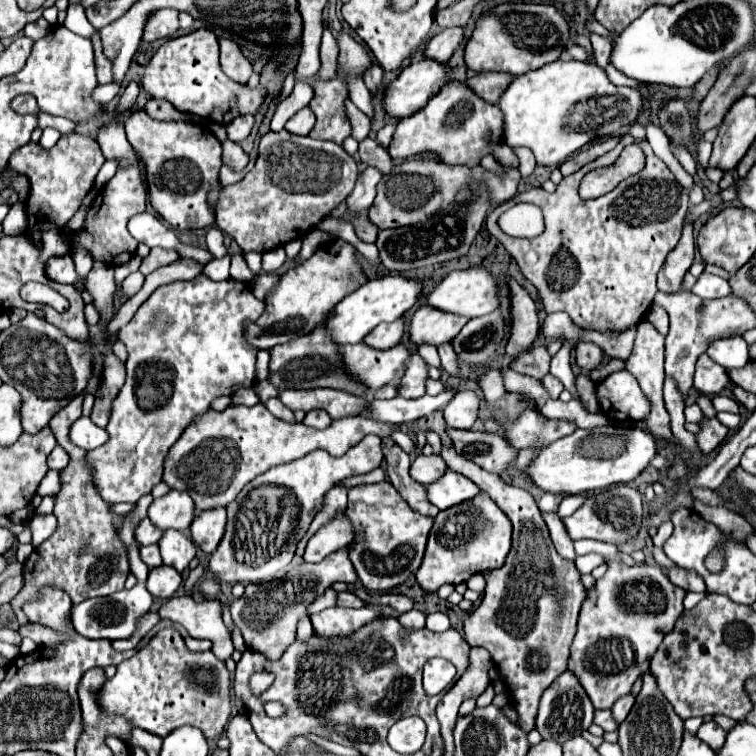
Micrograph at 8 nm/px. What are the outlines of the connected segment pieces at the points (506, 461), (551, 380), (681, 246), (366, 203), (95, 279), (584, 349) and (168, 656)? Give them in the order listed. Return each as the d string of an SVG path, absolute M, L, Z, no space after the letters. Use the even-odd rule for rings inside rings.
M447 428L455 450L487 472L501 474L517 458L517 450L501 434Z
M547 374L542 379L542 383L549 393L549 396L553 399L558 399L561 394L561 390L564 390L564 386L559 382L559 378L555 378L555 376L551 376L551 374Z
M685 224L683 226L683 236L677 244L677 248L669 254L665 266L661 268L659 274L659 290L673 294L683 290L683 276L693 264L693 250L695 250L695 240L693 240L693 226Z
M369 166L357 178L355 184L355 190L349 194L347 198L347 204L349 204L349 210L363 210L363 208L369 208L375 200L377 185L382 178L382 173L376 168Z
M95 262L93 270L85 278L85 288L93 296L93 304L101 314L101 322L107 322L111 318L113 310L113 294L115 294L115 278L113 268L105 266L105 262Z
M579 342L575 348L575 360L585 372L591 372L605 360L605 350L593 342Z
M175 628L159 630L147 646L117 666L117 674L99 692L103 710L123 714L135 728L165 738L179 726L195 726L205 738L223 732L231 718L231 674L213 652L187 650Z

